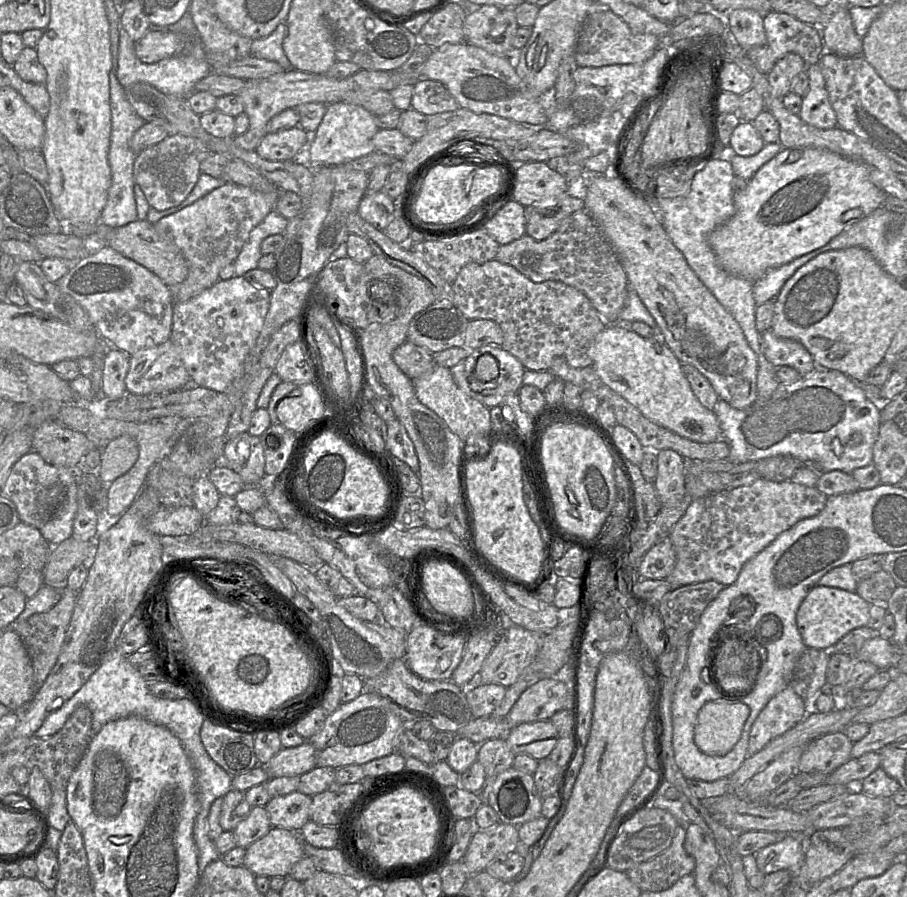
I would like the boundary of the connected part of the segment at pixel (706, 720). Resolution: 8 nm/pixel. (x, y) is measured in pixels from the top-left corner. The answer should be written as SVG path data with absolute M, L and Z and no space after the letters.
M731 699L705 703L698 713L695 744L708 755L726 755L738 742L749 712L747 705Z

